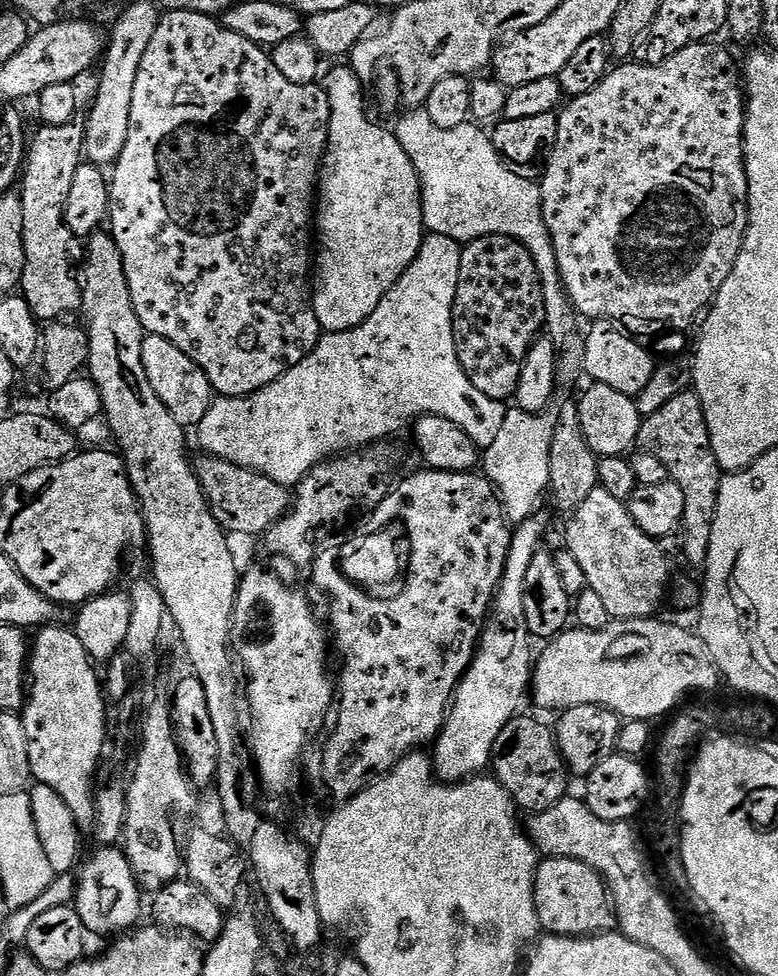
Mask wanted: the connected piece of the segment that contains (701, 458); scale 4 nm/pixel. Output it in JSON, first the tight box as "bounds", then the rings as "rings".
{"bounds":[638,391,722,570],"rings":[[[695,391],[678,394],[671,402],[666,402],[658,414],[643,417],[638,444],[641,449],[666,466],[669,477],[686,494],[686,510],[683,527],[688,528],[688,540],[683,541],[682,556],[696,570],[703,569],[710,554],[710,538],[714,534],[714,514],[718,514],[718,490],[722,473],[718,458],[714,458],[714,446],[710,442],[710,430],[706,426],[704,404]]]}

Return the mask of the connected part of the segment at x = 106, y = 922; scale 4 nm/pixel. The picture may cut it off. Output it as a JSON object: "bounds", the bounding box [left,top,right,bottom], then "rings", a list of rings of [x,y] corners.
{"bounds":[74,847,142,936],"rings":[[[97,847],[80,876],[74,907],[89,933],[108,936],[111,932],[124,934],[135,929],[140,920],[140,892],[142,885],[130,866],[128,857],[119,847]]]}

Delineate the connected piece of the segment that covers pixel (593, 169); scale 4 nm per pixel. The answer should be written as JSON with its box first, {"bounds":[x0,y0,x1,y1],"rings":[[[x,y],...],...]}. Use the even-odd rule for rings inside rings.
{"bounds":[538,42,748,338],"rings":[[[716,42],[686,46],[661,64],[621,63],[624,65],[621,68],[613,67],[602,82],[590,90],[590,94],[571,97],[559,109],[556,118],[558,138],[544,174],[538,181],[546,230],[550,230],[564,291],[572,299],[572,305],[581,317],[589,316],[592,322],[611,320],[636,338],[656,336],[659,332],[686,331],[695,322],[696,315],[698,320],[716,299],[718,290],[722,290],[722,282],[730,278],[730,270],[734,270],[734,262],[738,262],[738,254],[744,245],[744,235],[748,229],[748,178],[744,165],[746,89],[738,60],[736,64],[735,58],[722,45],[712,43]]]}

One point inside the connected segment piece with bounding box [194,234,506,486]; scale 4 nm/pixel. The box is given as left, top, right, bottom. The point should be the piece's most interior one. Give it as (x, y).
(355, 387)

